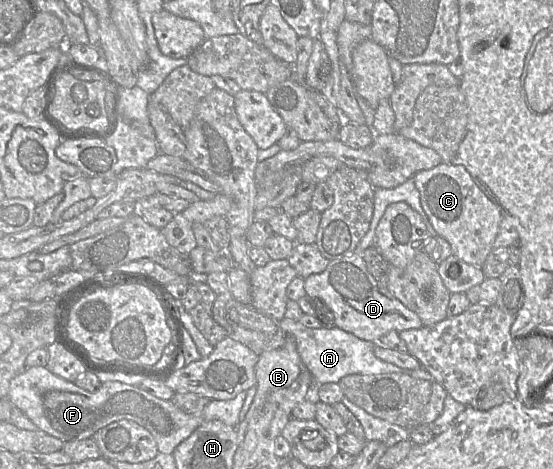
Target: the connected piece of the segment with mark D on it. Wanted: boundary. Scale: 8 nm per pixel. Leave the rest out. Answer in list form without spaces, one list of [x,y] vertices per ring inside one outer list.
[[[353,253],[329,261],[326,269],[304,279],[306,296],[321,299],[334,314],[334,326],[356,337],[375,343],[389,331],[419,329],[423,323],[413,311],[396,299],[368,271],[361,254]]]

